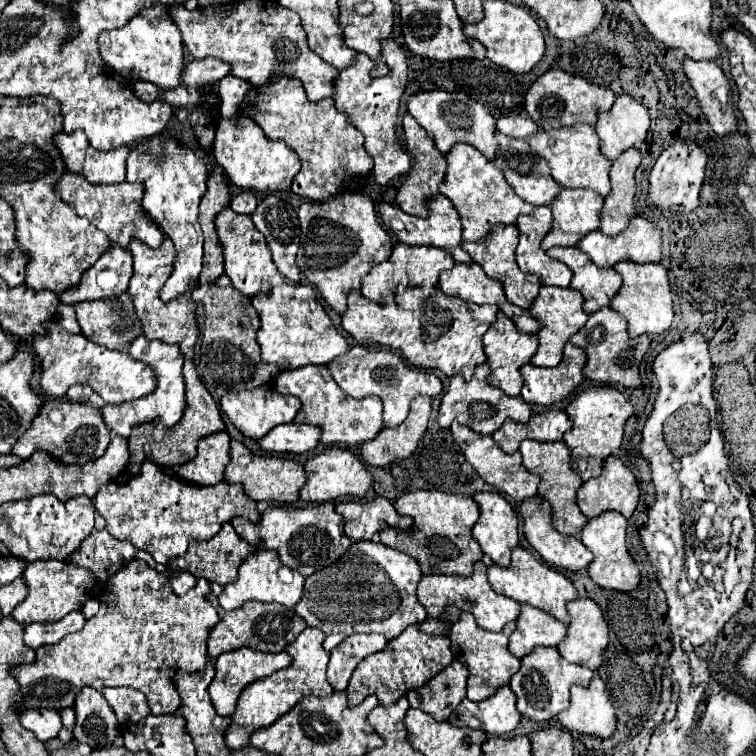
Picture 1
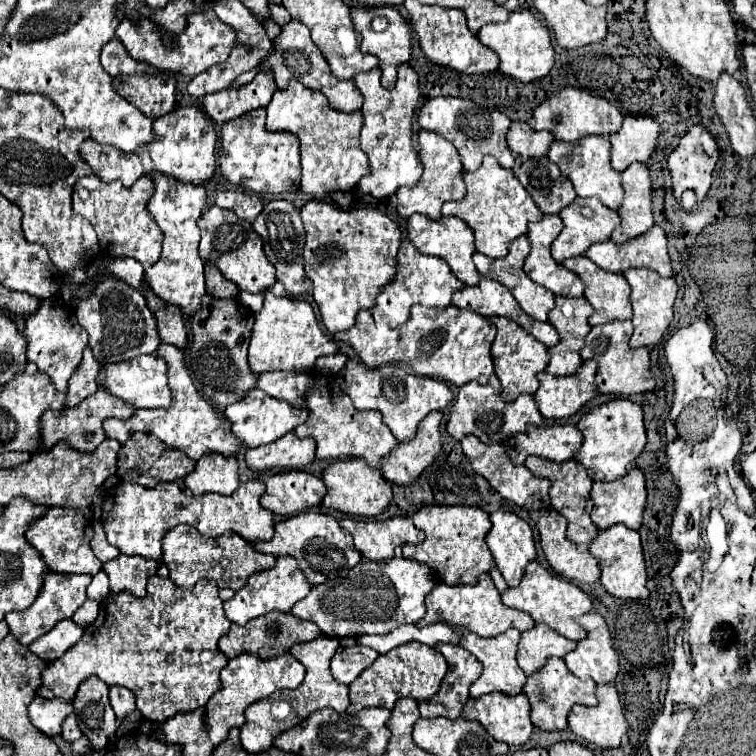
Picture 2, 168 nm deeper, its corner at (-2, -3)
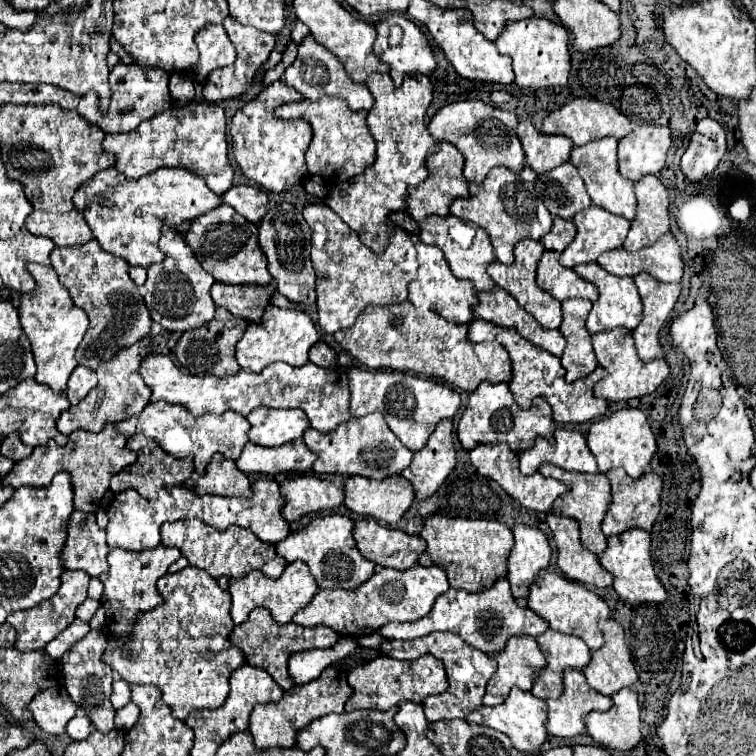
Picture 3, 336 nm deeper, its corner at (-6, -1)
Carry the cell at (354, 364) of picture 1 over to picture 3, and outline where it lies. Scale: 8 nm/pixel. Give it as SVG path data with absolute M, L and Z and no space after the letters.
M352 367L348 369L350 381L350 411L354 417L380 411L386 417L388 427L394 435L410 449L418 451L426 445L432 429L440 419L452 419L460 409L460 395L432 379L422 379L418 375L402 371L368 371Z

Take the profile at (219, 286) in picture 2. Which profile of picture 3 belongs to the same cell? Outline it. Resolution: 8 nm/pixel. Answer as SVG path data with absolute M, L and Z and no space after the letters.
M216 281L212 285L212 299L216 305L226 307L232 315L244 317L246 321L260 321L270 295L274 293L272 285L226 285Z

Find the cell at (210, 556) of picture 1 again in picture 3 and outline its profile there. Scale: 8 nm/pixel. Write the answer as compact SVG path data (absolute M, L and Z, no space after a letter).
M186 519L176 523L164 523L162 525L162 545L164 547L178 547L182 557L188 559L192 567L206 569L212 577L230 577L230 579L244 579L250 571L268 571L268 577L276 579L282 575L286 561L280 559L274 545L262 543L256 539L256 535L250 533L250 529L232 527L224 533L210 531L210 525L204 525L200 519Z

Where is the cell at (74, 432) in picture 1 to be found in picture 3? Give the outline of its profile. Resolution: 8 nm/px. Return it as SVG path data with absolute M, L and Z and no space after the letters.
M138 341L138 345L122 349L112 361L108 361L108 363L100 365L100 369L96 369L96 373L98 373L96 389L92 389L92 393L88 393L76 407L66 409L58 417L56 425L58 425L60 433L70 435L76 429L98 433L108 423L118 423L118 421L124 421L132 415L142 413L142 409L150 403L150 389L144 385L142 377L138 375L138 367L140 367L140 361L142 361L142 357L140 357L142 347L150 349L150 343Z

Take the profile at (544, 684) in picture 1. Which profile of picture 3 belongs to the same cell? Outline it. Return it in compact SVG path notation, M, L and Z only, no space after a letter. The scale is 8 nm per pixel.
M564 669L564 691L558 699L548 699L546 729L556 737L576 737L584 733L582 717L590 711L608 711L610 697L592 689L578 669Z

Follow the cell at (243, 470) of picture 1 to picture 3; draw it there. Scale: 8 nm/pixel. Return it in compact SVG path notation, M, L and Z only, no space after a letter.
M294 475L280 483L280 493L284 497L282 517L286 521L296 521L312 511L328 511L342 505L344 491L332 481L324 481L314 475Z

